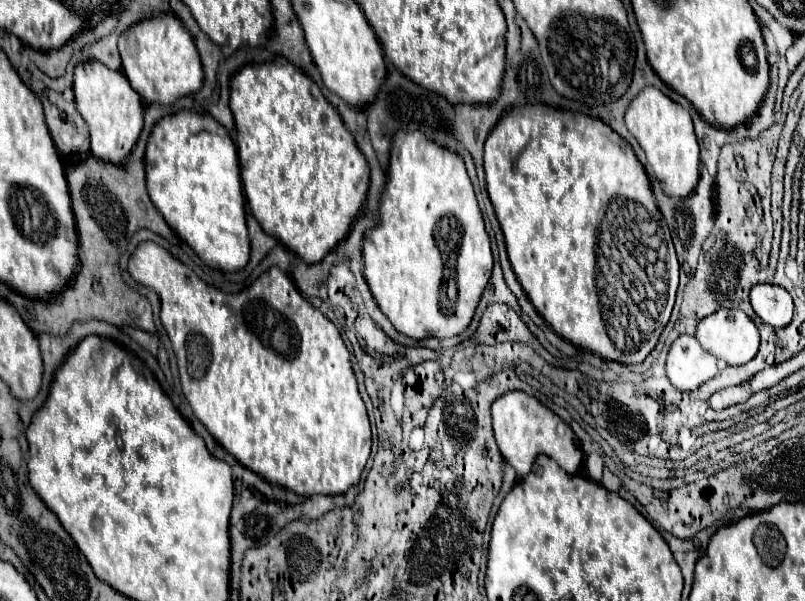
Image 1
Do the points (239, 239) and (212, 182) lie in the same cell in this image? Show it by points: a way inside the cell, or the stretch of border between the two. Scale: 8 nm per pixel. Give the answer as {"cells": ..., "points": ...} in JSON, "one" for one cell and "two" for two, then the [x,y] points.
{"cells":"one","points":[[242,235],[219,221]]}

